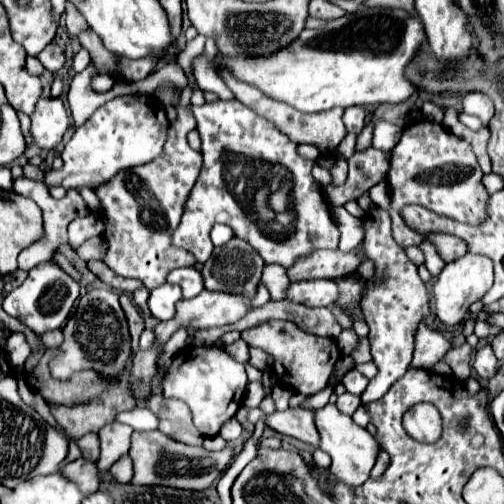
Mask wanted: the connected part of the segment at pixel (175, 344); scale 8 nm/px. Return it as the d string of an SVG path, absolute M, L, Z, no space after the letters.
M178 329L178 331L170 337L170 341L164 345L162 359L158 361L158 365L160 365L160 375L166 373L166 369L168 369L170 363L172 363L172 357L174 357L176 353L180 353L184 347L186 347L186 329Z

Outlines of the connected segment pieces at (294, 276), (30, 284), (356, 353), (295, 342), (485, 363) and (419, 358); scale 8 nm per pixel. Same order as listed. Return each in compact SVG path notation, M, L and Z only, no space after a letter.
M316 249L310 255L298 257L292 267L288 267L290 281L304 279L340 279L358 273L362 265L362 255L358 249L348 253L336 249Z
M48 261L48 263L36 265L28 273L26 281L18 289L14 289L12 293L6 295L4 311L8 315L20 319L36 335L42 335L46 331L60 329L66 323L66 319L72 311L72 305L78 299L78 293L80 293L80 283L76 279L72 279L64 269L60 269L54 261Z
M360 338L359 342L360 343L351 354L356 366L372 360L368 338Z
M268 321L260 327L242 331L242 339L248 343L248 347L256 347L272 355L274 357L272 373L276 375L276 379L282 385L288 385L292 391L302 395L314 395L322 391L328 385L336 361L340 359L340 349L336 339L310 335L292 321Z
M490 345L476 349L472 367L474 367L474 371L476 371L484 381L492 379L492 377L498 373L498 359L496 359L496 355L492 353L492 347L490 347Z
M420 321L420 327L416 331L416 341L414 341L412 365L420 369L430 369L450 349L452 343L440 331L436 331L428 321Z

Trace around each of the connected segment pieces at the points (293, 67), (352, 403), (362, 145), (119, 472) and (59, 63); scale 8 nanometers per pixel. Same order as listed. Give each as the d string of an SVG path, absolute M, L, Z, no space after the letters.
M364 7L362 13L346 13L344 17L340 19L334 19L334 21L328 21L328 25L324 29L304 29L304 33L298 37L298 41L294 41L288 49L282 49L270 57L262 57L262 59L250 59L250 57L236 57L236 59L230 59L228 61L228 67L230 71L240 77L242 81L246 83L252 83L256 85L258 89L262 89L264 93L268 93L268 97L276 99L276 101L284 101L304 113L318 113L318 111L326 111L326 109L332 109L332 107L352 107L352 105L378 105L378 103L400 103L400 101L406 101L410 95L414 95L418 91L416 83L412 83L408 77L406 77L406 67L412 63L412 59L420 53L420 49L424 47L426 49L428 45L428 37L424 33L424 27L420 23L420 19L404 9L392 9L392 7Z
M344 393L344 395L340 395L338 397L338 401L336 401L336 407L342 411L342 413L346 413L346 415L352 415L358 407L360 407L360 397L356 397L356 395L350 395L350 393Z
M372 121L362 129L362 133L358 135L358 141L356 141L356 149L366 149L366 147L370 147L370 143L372 143L372 129L374 129L374 125L372 125Z
M124 455L116 461L116 475L114 475L116 481L120 483L128 483L132 479L132 459L130 455Z
M50 43L44 51L40 51L40 53L38 53L38 59L40 59L42 65L44 65L48 71L52 71L52 73L60 71L60 69L64 67L64 63L66 63L66 57L64 57L62 49L60 49L56 43Z

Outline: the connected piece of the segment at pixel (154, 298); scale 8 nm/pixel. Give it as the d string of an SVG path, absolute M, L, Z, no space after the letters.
M164 283L150 291L150 299L148 299L150 313L160 321L168 321L176 315L176 303L180 299L182 299L182 289L178 285Z

